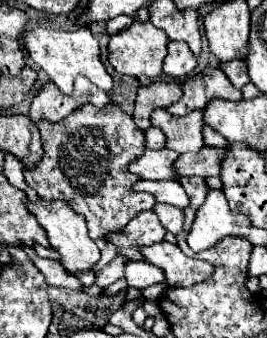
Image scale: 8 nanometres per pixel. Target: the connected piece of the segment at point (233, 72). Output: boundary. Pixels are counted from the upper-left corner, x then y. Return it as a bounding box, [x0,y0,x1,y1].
[221,59,249,89]

